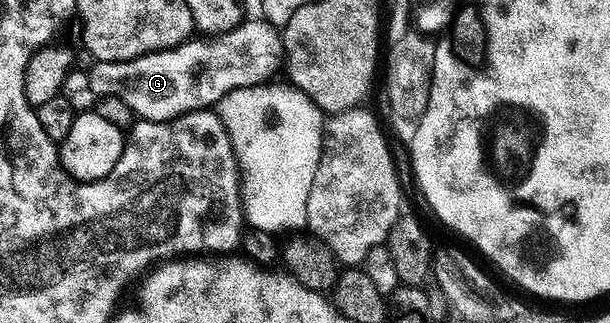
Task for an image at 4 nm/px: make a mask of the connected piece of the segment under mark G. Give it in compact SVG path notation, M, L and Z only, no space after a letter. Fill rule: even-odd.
M264 20L249 21L222 34L193 36L169 50L140 54L131 60L94 61L89 70L89 86L97 96L119 96L138 119L146 122L170 122L189 110L216 107L227 92L268 83L272 79L269 77L282 67L278 27Z

